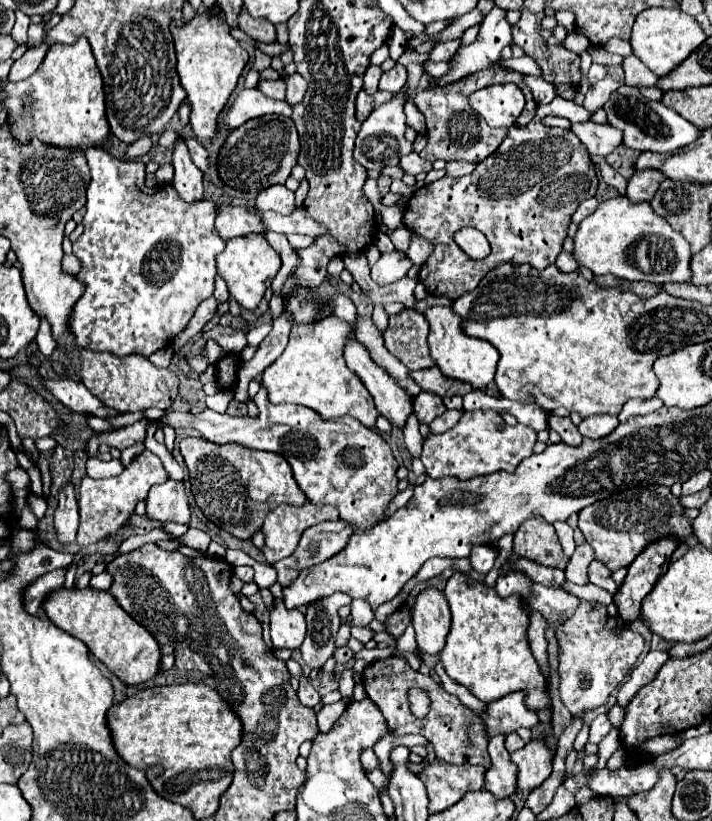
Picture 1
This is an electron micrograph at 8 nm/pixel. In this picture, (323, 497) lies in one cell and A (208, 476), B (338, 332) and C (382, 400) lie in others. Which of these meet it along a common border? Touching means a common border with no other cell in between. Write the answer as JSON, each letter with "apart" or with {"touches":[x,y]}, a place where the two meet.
{"A":{"touches":[266,451]},"B":{"touches":[313,410]},"C":"apart"}

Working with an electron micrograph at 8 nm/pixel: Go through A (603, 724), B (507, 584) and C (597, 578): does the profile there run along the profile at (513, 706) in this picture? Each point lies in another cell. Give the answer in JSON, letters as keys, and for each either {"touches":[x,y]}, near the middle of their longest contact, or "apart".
{"A":"apart","B":"apart","C":"apart"}

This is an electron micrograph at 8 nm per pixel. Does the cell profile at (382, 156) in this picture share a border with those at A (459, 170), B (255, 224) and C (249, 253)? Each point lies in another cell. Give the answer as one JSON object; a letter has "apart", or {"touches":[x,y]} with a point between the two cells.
{"A":"apart","B":"apart","C":"apart"}

